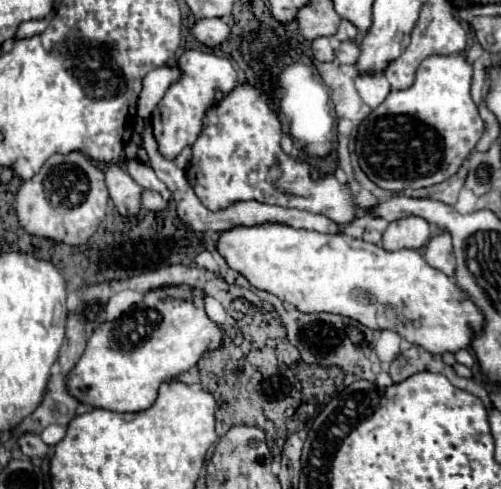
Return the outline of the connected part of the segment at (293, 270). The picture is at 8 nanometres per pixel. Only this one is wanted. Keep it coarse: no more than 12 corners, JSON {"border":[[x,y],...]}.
{"border":[[283,223],[217,251],[301,313],[469,347],[483,313],[411,249]]}

